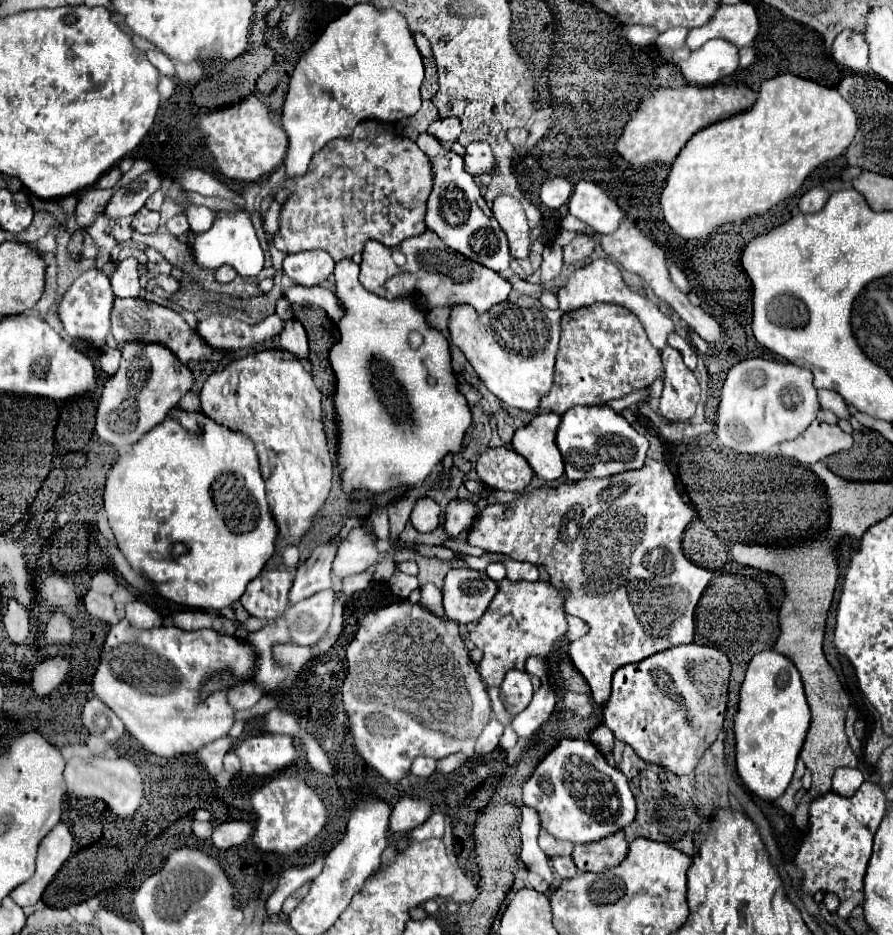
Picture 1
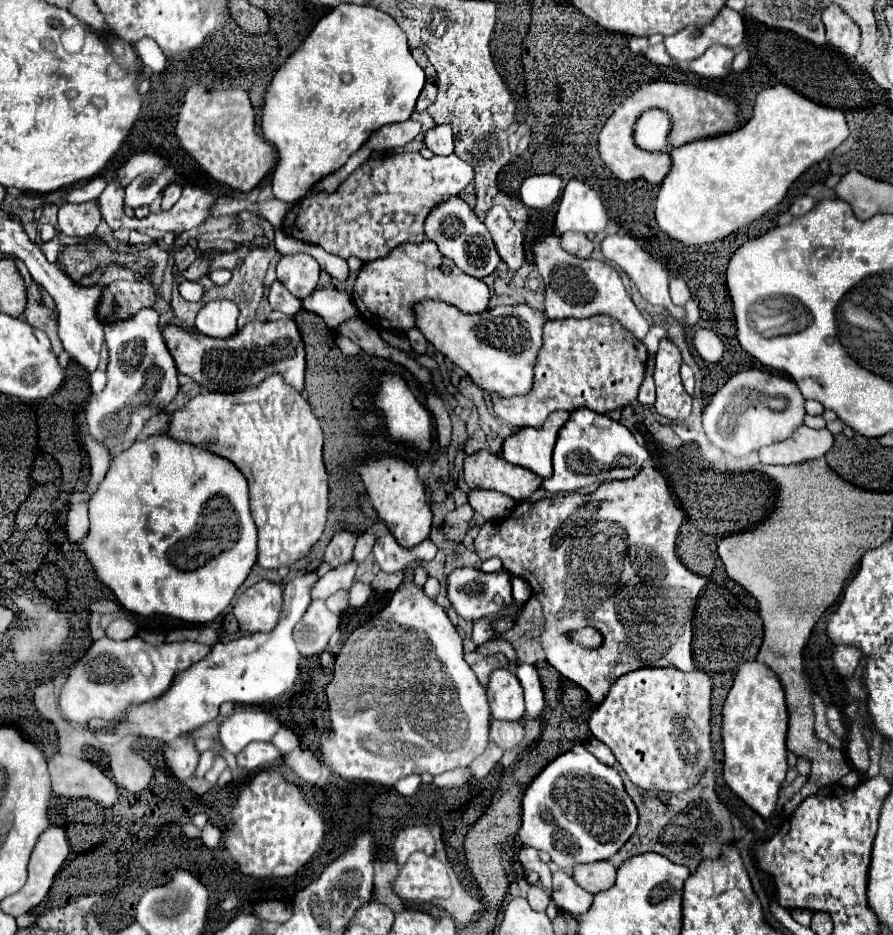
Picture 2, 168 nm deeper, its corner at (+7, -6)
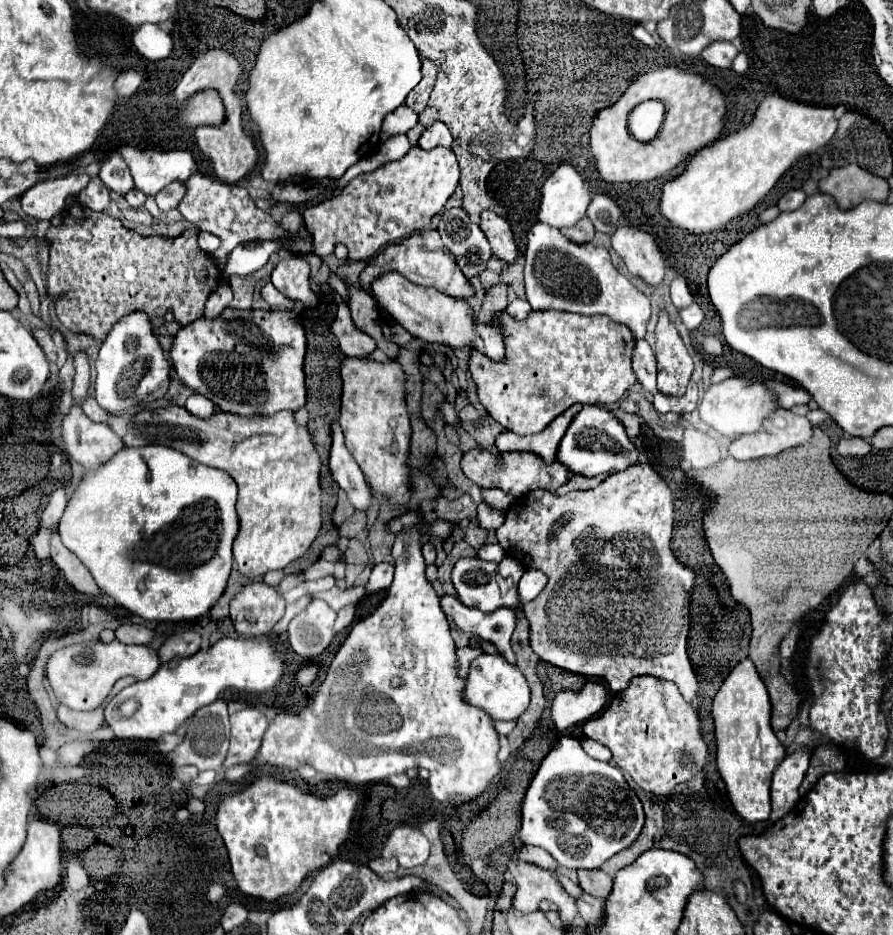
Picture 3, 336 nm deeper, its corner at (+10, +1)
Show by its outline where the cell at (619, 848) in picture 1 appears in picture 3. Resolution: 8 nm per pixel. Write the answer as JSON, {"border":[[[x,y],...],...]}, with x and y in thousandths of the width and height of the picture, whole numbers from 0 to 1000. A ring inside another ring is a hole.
{"border":[[[672,929],[647,932],[647,942],[656,955],[661,955],[663,959],[670,959],[670,961],[679,961],[685,953],[685,938]]]}

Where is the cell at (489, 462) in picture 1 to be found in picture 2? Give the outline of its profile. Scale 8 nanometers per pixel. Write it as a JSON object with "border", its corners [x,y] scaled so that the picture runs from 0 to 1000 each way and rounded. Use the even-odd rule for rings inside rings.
{"border":[[[536,481],[521,490],[521,516],[525,522],[554,524],[574,535],[588,535],[608,513],[597,509],[590,501],[570,496],[545,481]]]}

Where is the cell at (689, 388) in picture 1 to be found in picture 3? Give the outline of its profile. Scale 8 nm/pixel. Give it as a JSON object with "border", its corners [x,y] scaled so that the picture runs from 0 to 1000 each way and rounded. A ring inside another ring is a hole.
{"border":[[[739,333],[732,358],[732,375],[737,386],[737,416],[746,422],[761,425],[768,420],[777,388],[746,333]]]}

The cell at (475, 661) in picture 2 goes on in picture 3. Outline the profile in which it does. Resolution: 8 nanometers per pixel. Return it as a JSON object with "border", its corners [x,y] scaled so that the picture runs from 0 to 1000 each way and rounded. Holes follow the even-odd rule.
{"border":[[[517,692],[511,694],[511,703],[513,703],[513,724],[522,724],[524,716],[526,716],[526,707],[535,701],[540,701],[540,694],[531,694],[531,692]]]}

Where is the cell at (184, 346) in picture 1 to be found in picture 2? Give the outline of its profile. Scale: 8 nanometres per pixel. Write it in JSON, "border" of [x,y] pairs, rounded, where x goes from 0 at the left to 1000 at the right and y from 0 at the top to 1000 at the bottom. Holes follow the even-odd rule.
{"border":[[[326,340],[308,344],[279,344],[256,364],[239,364],[225,359],[221,353],[207,353],[194,347],[183,349],[180,357],[191,381],[196,383],[198,396],[234,417],[261,419],[279,411],[290,411],[297,402],[301,402],[301,398],[315,398],[321,411],[335,419],[339,417],[342,374],[337,357]]]}

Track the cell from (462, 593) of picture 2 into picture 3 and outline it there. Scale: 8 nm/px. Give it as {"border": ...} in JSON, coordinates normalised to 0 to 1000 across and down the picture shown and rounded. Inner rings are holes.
{"border":[[[520,596],[508,604],[506,611],[506,624],[511,628],[513,641],[531,651],[538,651],[540,656],[551,656],[560,649],[569,649],[580,653],[582,639],[580,639],[580,621],[587,613],[587,604],[580,604],[576,596],[564,596],[560,602],[540,600],[535,596]]]}

